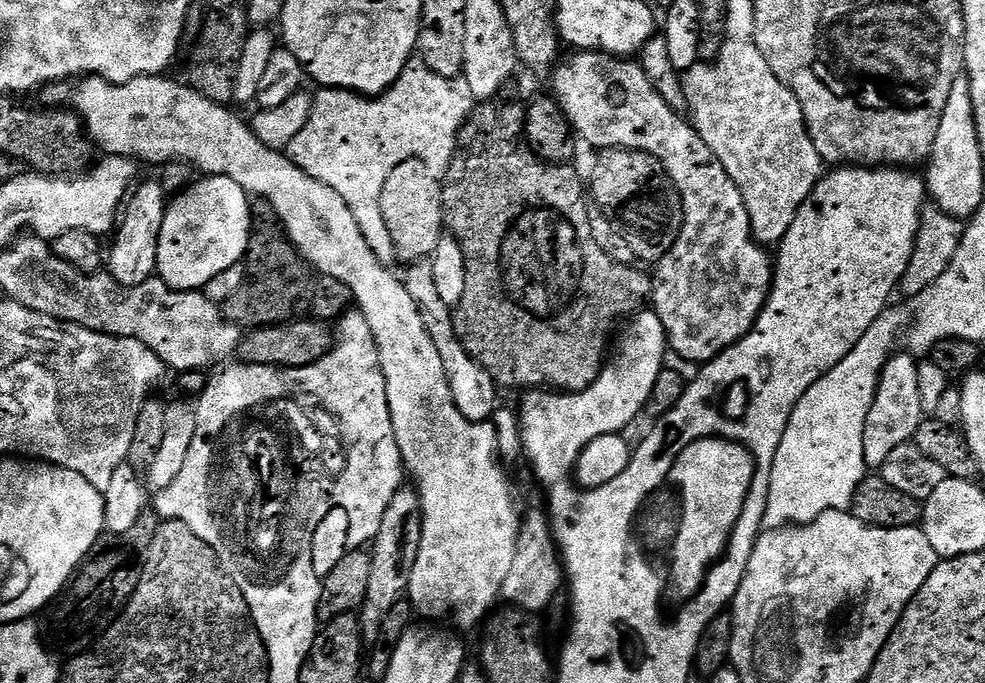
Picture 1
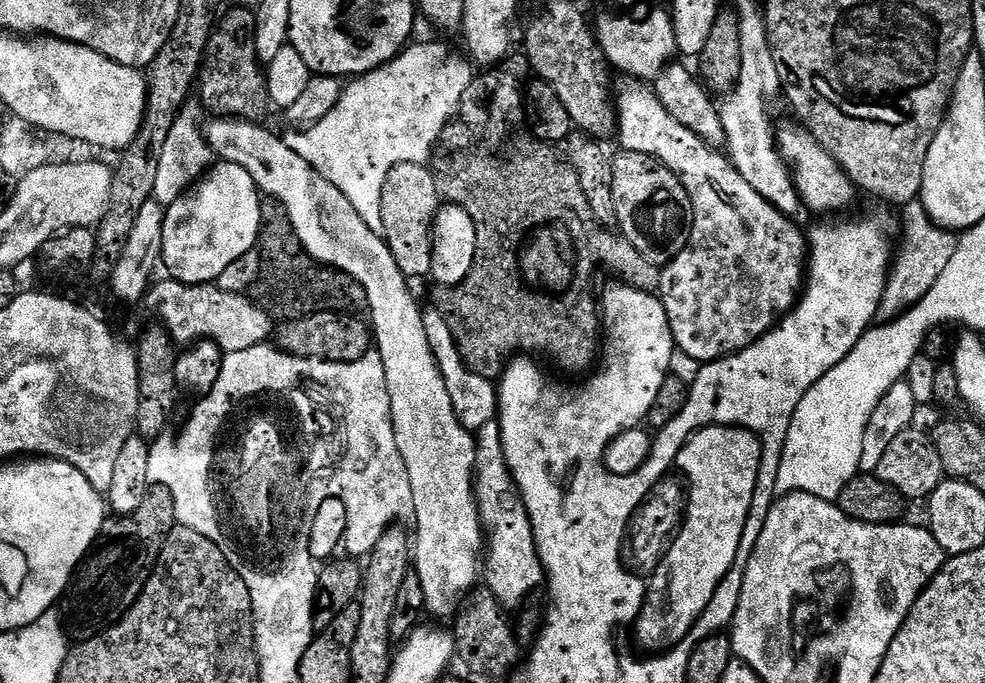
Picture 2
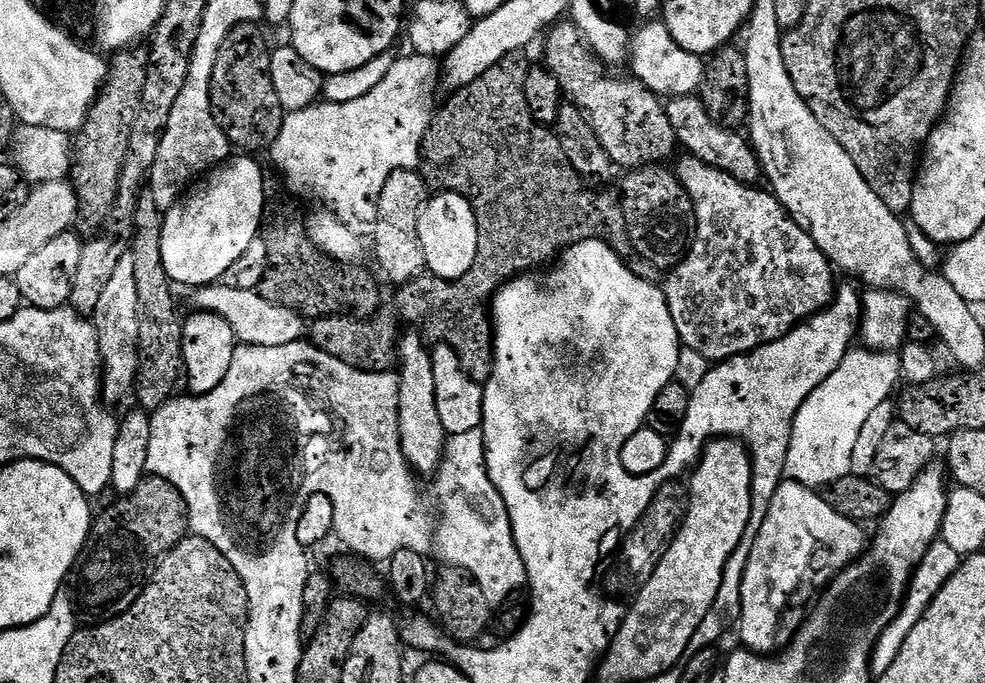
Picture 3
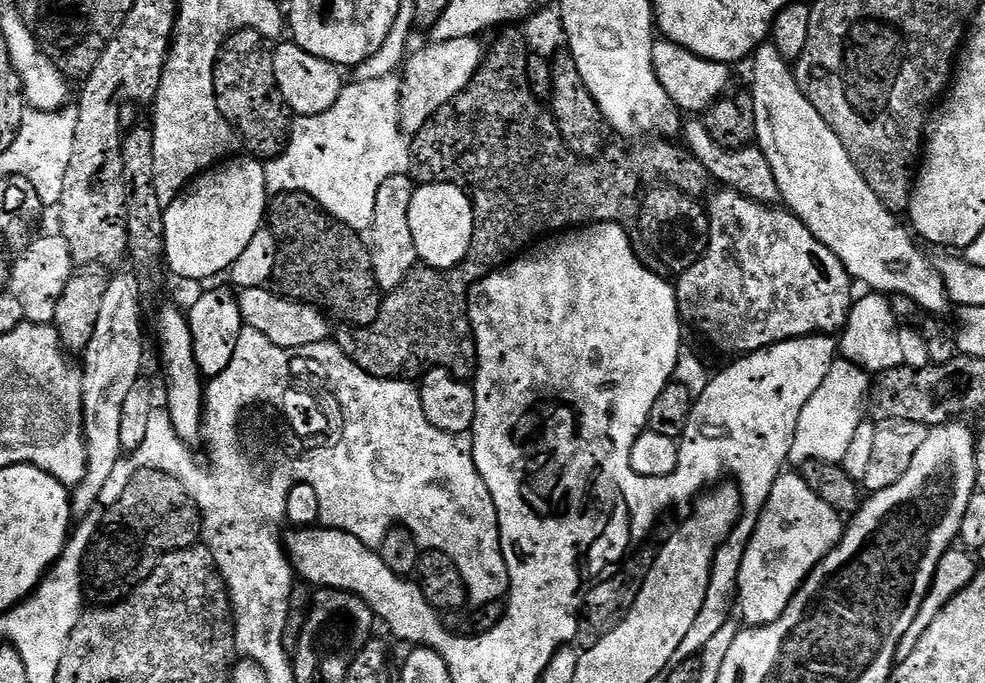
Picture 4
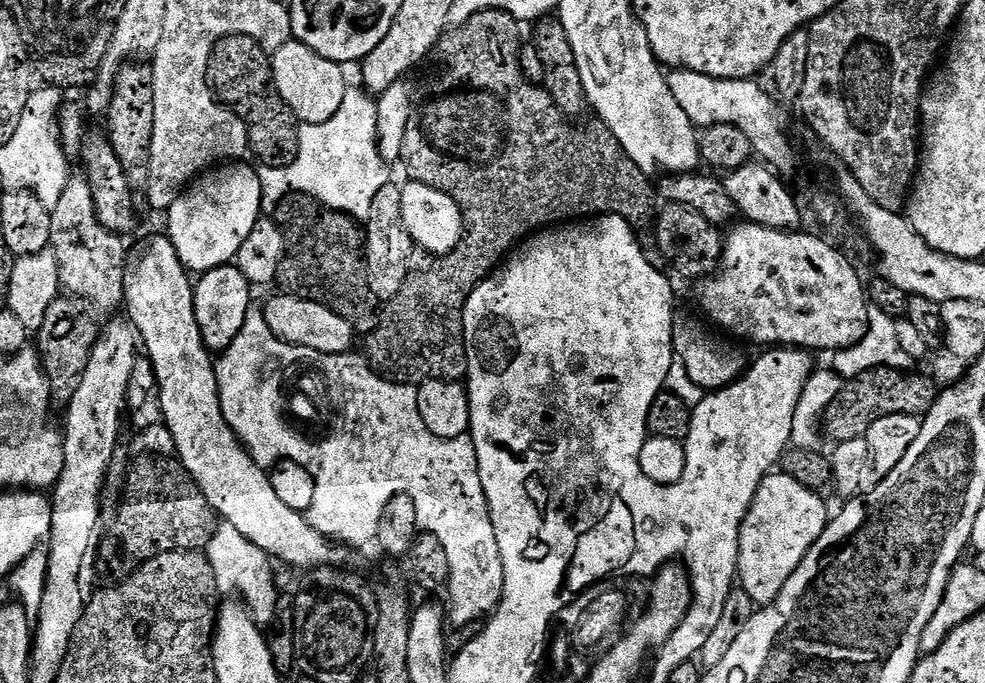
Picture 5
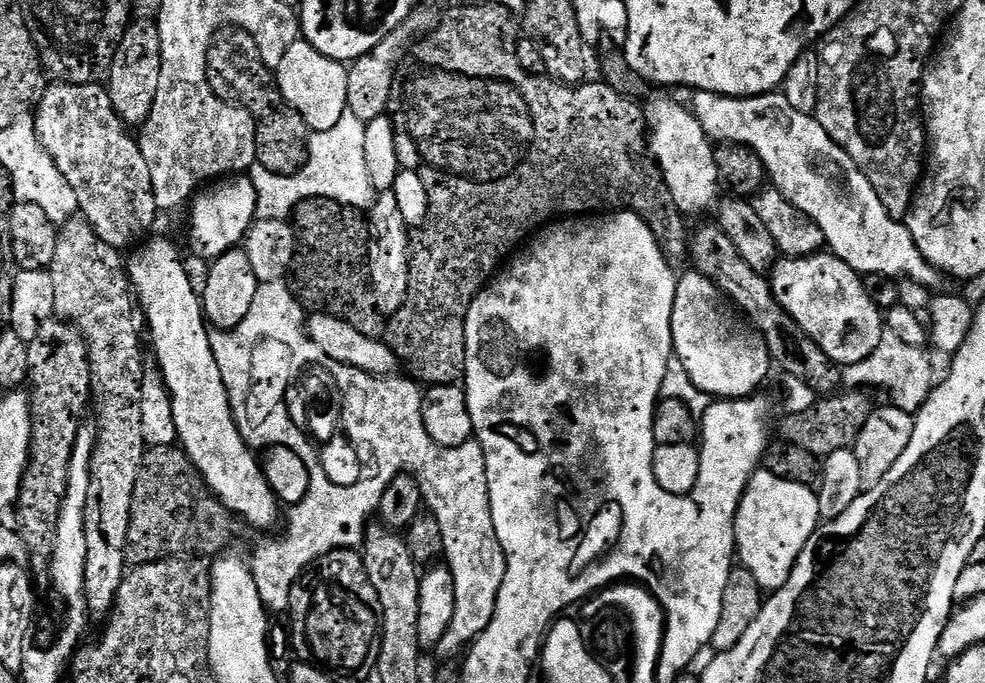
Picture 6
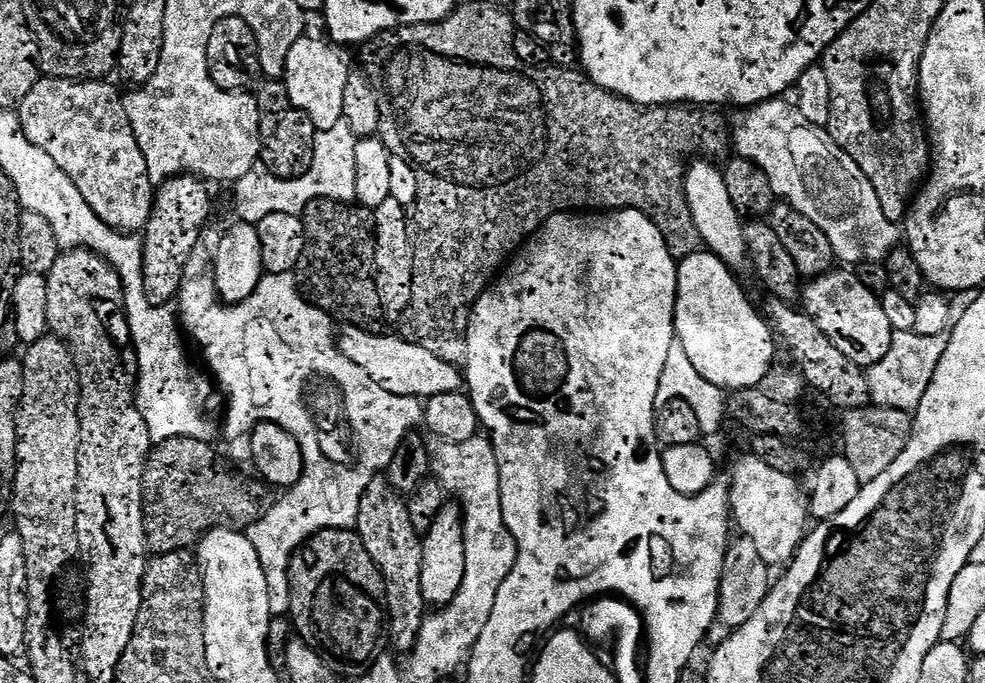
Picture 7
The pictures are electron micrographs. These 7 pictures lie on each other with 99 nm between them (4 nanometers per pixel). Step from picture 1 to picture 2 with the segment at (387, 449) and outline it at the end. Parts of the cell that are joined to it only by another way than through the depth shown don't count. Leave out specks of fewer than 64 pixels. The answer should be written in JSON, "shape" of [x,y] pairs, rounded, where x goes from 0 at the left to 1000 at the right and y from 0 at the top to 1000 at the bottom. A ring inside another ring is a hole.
{"shape":[[[376,512],[368,524],[354,533],[330,531],[328,539],[322,540],[319,556],[337,578],[337,586],[345,602],[345,615],[349,619],[349,669],[346,671],[345,687],[341,691],[341,720],[339,720],[340,731],[351,741],[351,782],[347,802],[348,807],[353,807],[350,810],[354,816],[370,817],[382,804],[382,795],[388,788],[388,782],[406,764],[402,761],[419,754],[416,694],[412,694],[412,676],[408,676],[404,665],[404,647],[400,647],[392,542],[386,529],[385,515]]]}

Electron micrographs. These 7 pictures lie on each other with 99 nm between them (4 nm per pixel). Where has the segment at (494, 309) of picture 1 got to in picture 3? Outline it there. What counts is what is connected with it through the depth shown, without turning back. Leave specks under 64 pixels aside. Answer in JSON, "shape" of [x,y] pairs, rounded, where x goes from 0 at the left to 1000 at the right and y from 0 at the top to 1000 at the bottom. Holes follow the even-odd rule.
{"shape":[[[521,79],[510,85],[493,108],[489,108],[473,127],[460,133],[459,141],[451,152],[451,160],[440,168],[439,180],[431,193],[427,208],[425,250],[436,271],[451,269],[454,280],[464,281],[472,287],[481,307],[481,319],[485,325],[485,372],[481,378],[481,389],[469,401],[464,410],[450,410],[438,401],[427,401],[414,416],[405,417],[402,428],[402,457],[414,474],[419,474],[436,499],[457,507],[461,518],[469,530],[469,542],[481,559],[494,562],[499,546],[499,505],[502,482],[497,467],[497,445],[504,426],[518,410],[529,401],[541,397],[543,387],[555,388],[580,357],[592,351],[613,350],[621,359],[622,366],[645,394],[648,407],[669,417],[672,410],[671,394],[660,384],[650,379],[644,366],[644,354],[640,354],[636,337],[636,319],[630,294],[621,287],[605,294],[600,274],[589,262],[583,243],[575,231],[571,214],[566,208],[563,192],[550,183],[538,167],[538,155],[534,155],[534,108],[536,100],[532,94],[533,83]]]}

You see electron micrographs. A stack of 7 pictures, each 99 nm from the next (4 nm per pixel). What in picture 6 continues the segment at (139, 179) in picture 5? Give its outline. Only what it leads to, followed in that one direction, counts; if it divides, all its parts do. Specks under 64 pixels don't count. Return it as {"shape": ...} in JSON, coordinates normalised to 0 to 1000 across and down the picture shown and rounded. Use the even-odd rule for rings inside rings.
{"shape":[[[135,28],[126,44],[120,73],[116,79],[116,91],[108,113],[108,127],[116,161],[130,184],[145,183],[146,174],[156,155],[156,143],[160,143],[160,114],[164,114],[164,56],[162,37],[157,28]]]}

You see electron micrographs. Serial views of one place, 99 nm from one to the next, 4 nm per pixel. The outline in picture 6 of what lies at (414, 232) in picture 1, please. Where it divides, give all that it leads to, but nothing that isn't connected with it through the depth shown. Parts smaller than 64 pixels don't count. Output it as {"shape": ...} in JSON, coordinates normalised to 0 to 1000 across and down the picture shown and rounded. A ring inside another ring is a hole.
{"shape":[[[387,286],[376,306],[376,356],[374,360],[374,403],[378,428],[386,445],[387,455],[402,457],[414,439],[416,419],[416,329],[404,307],[401,286]]]}

